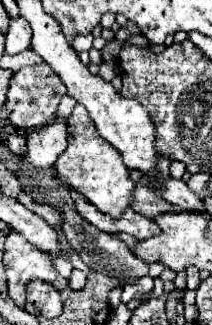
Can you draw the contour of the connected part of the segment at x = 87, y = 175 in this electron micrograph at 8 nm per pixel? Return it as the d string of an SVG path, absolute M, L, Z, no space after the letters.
M75 105L73 113L67 119L67 141L69 147L59 155L57 163L53 165L57 171L57 181L79 191L85 199L89 199L101 213L109 217L121 217L123 209L129 207L131 193L135 183L129 179L129 171L119 157L119 151L109 145L103 137L99 137L95 123L87 115L83 105Z

